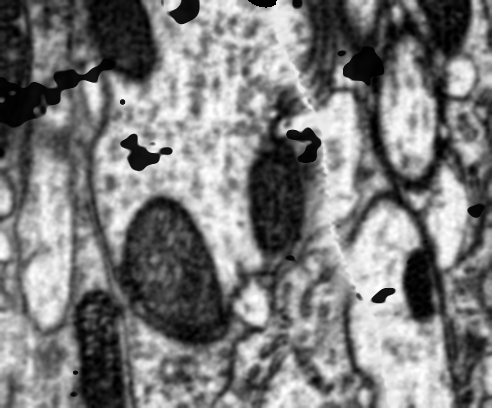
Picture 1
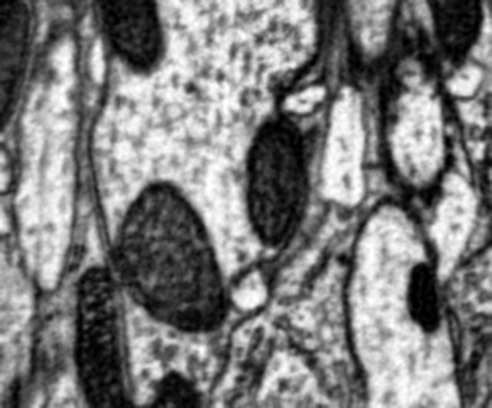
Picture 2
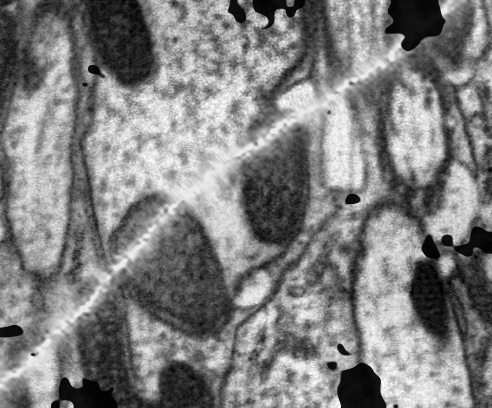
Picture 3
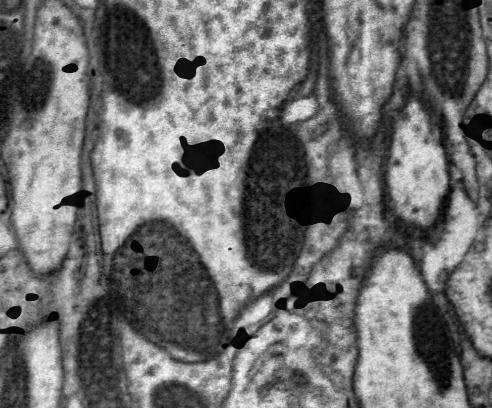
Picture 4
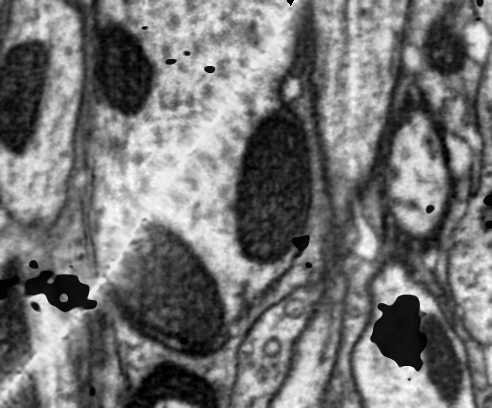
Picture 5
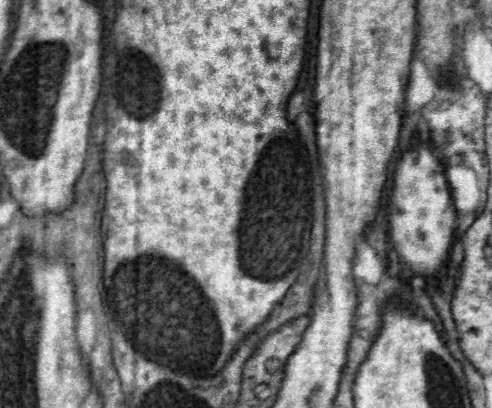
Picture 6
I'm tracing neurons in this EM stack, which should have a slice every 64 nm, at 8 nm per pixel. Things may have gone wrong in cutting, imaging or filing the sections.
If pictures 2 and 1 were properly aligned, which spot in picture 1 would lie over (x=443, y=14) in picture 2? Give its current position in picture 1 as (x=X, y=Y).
(x=435, y=18)

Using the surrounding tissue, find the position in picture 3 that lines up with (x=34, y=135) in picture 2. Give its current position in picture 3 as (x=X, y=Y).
(x=25, y=142)

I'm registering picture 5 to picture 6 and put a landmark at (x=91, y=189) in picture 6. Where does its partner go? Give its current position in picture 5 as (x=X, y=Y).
(x=80, y=185)

